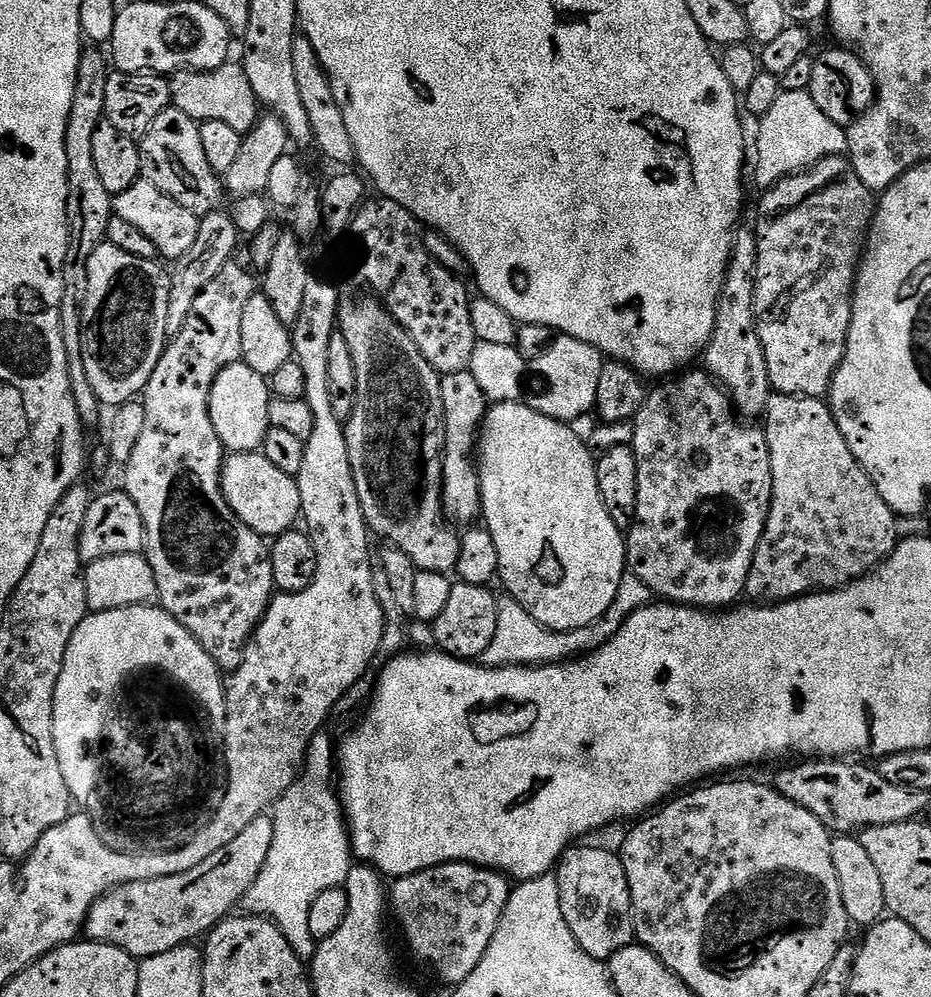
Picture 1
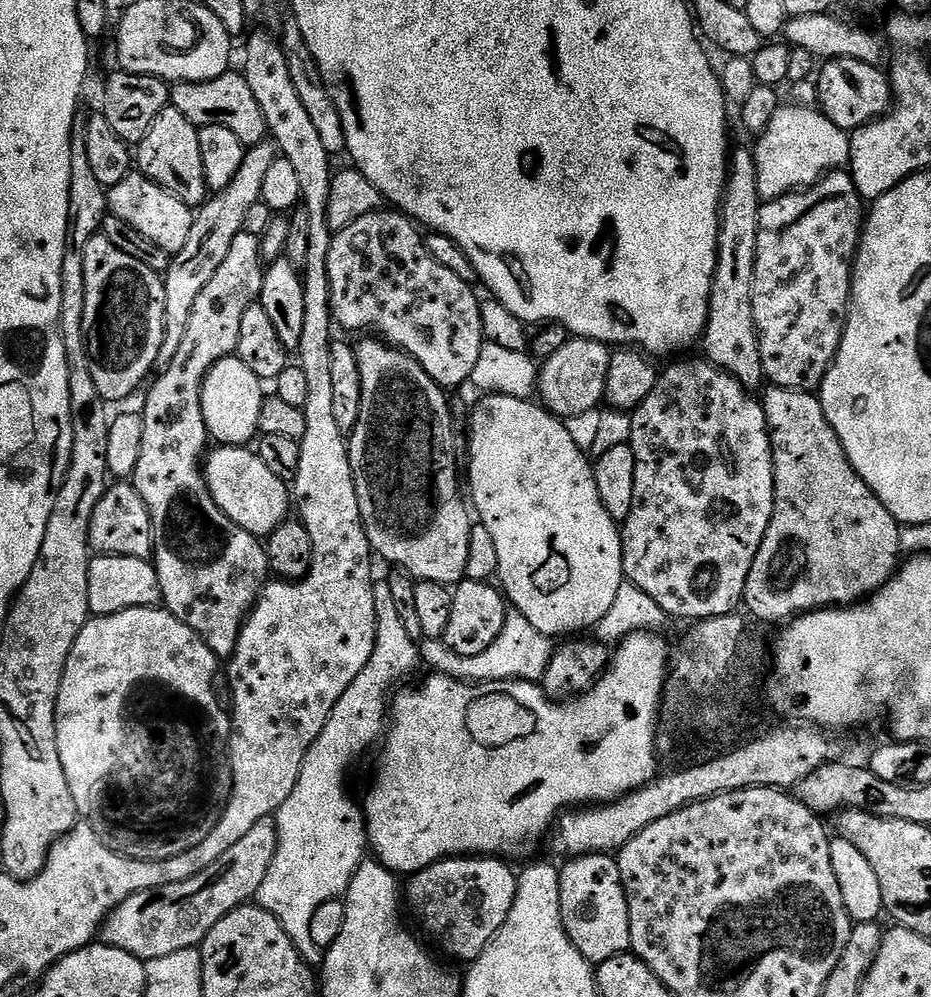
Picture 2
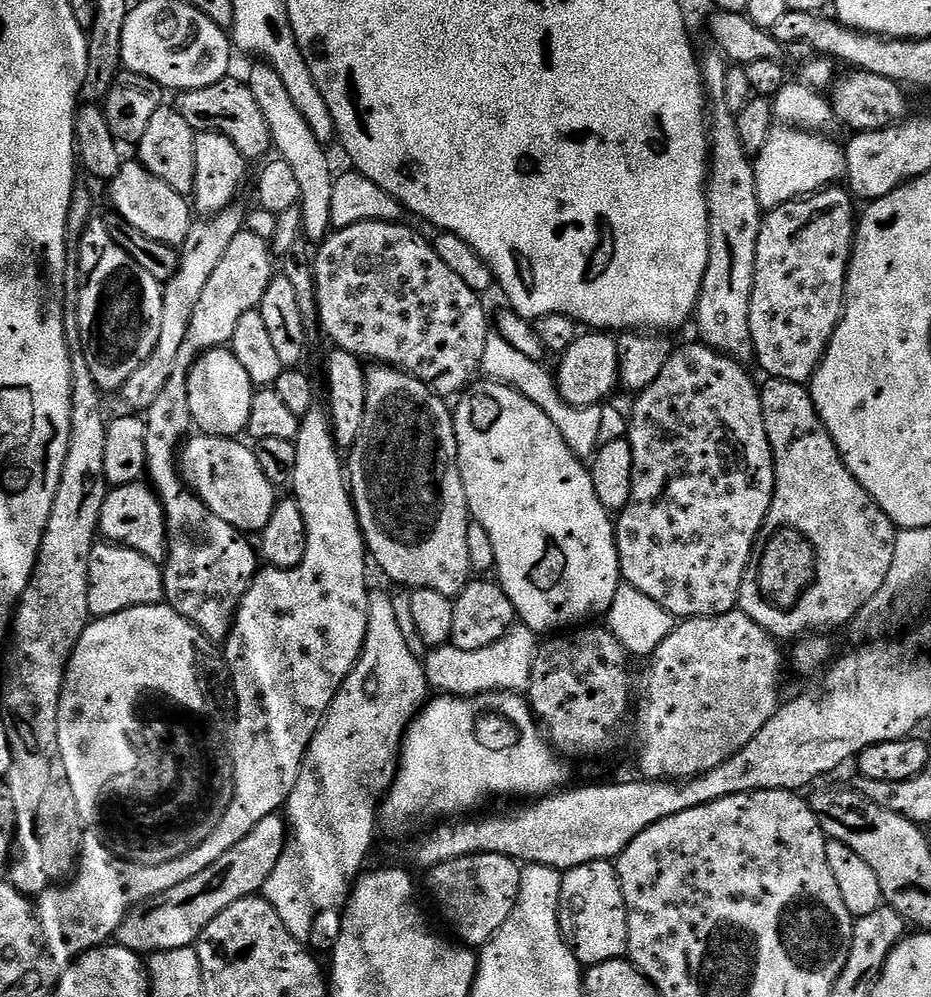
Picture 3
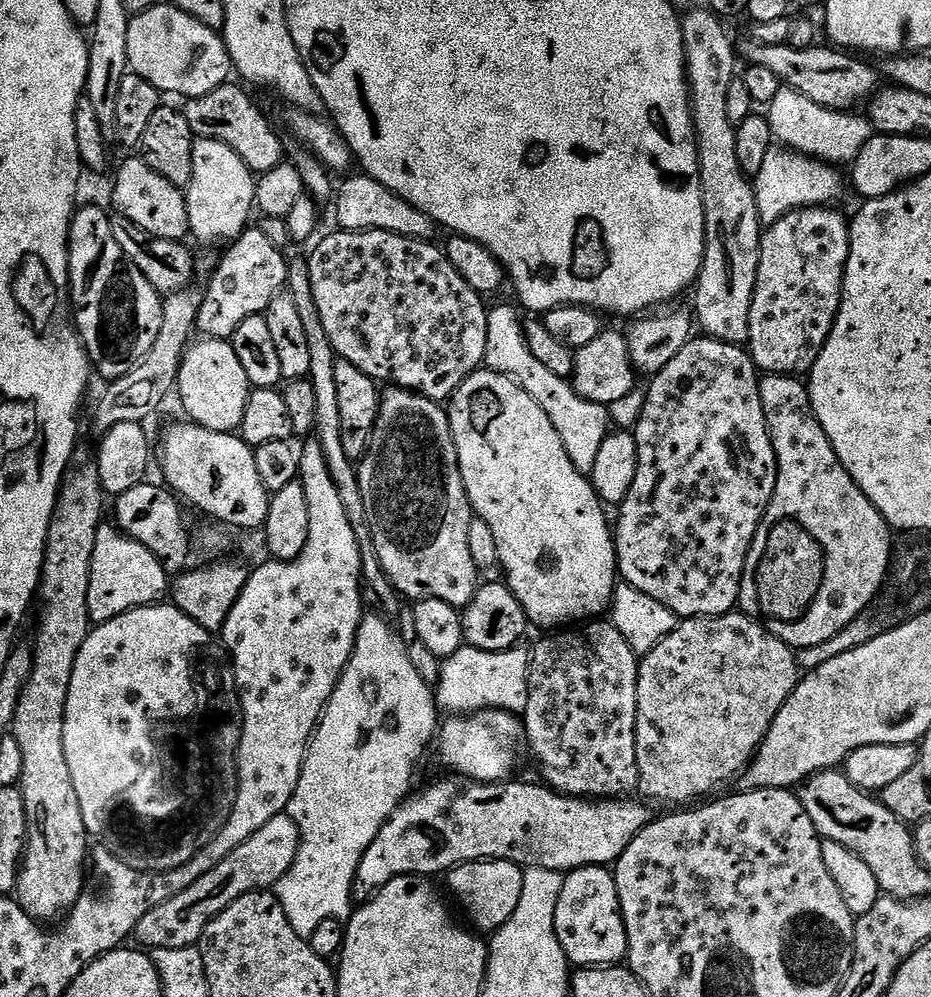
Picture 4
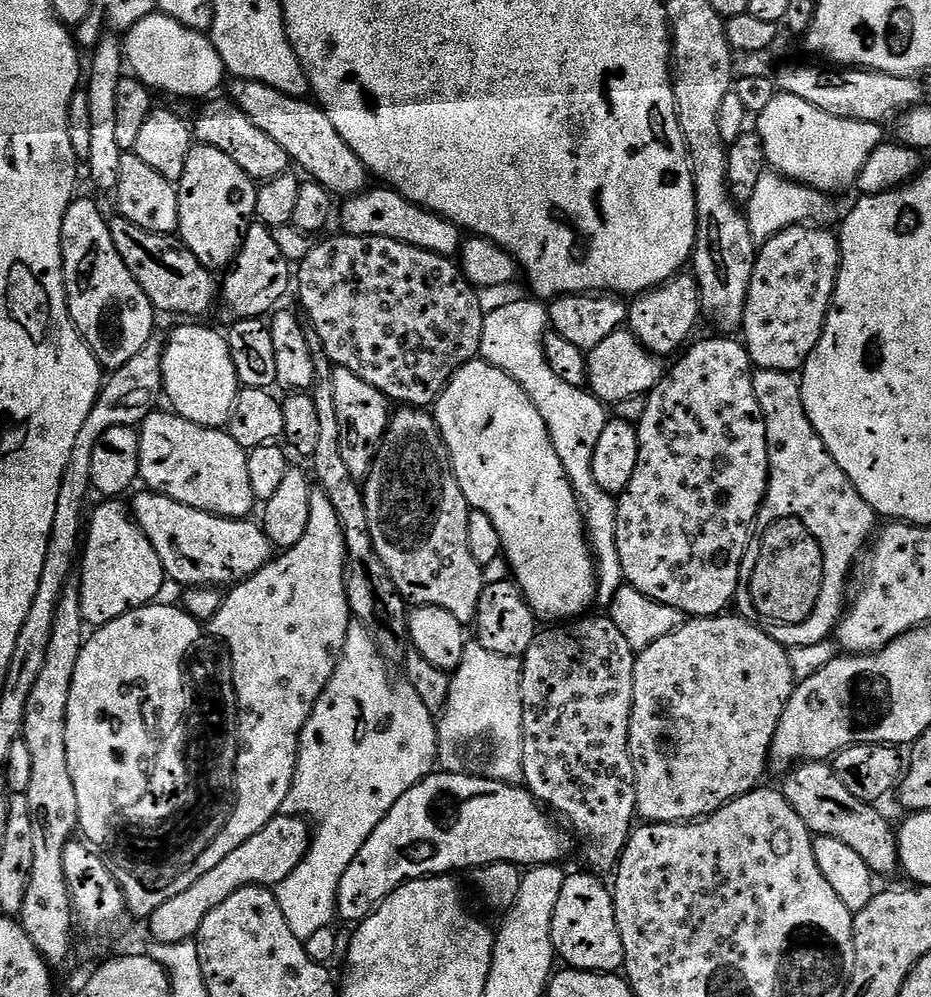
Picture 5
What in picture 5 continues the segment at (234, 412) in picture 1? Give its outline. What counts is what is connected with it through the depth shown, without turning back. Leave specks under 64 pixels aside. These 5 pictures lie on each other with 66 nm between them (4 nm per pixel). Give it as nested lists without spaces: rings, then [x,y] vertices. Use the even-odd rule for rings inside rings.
[[[184,322],[165,347],[163,360],[164,396],[177,416],[203,428],[223,429],[227,425],[241,390],[240,379],[230,358],[230,346],[223,331],[203,328],[200,322]]]

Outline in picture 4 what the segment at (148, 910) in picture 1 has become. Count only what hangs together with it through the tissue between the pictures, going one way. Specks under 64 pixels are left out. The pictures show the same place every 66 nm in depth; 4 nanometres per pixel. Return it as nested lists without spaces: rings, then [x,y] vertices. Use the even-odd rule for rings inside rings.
[[[286,814],[270,818],[254,838],[242,842],[230,858],[218,862],[210,874],[202,874],[198,882],[193,882],[182,894],[174,894],[170,902],[162,902],[162,906],[154,906],[142,922],[138,922],[134,933],[145,949],[154,948],[190,948],[199,945],[200,936],[206,926],[230,902],[242,898],[247,892],[263,892],[275,889],[276,883],[294,866],[294,858],[298,854],[300,831],[298,826]]]

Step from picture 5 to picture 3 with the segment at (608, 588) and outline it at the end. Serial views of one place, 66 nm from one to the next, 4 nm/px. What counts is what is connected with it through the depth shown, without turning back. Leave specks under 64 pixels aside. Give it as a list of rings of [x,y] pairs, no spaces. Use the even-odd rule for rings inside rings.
[[[489,334],[486,338],[486,350],[482,353],[480,372],[489,380],[497,380],[500,384],[511,384],[526,398],[530,398],[530,402],[534,402],[534,406],[541,408],[552,419],[554,426],[558,426],[562,438],[566,438],[566,442],[575,456],[581,458],[595,456],[596,449],[602,443],[600,431],[604,428],[603,411],[605,409],[600,406],[575,408],[567,404],[558,390],[555,375],[551,371],[547,372],[543,368],[544,366],[541,361],[526,358],[526,354],[514,350],[514,346],[510,342],[506,342],[506,338],[502,338],[499,334]]]

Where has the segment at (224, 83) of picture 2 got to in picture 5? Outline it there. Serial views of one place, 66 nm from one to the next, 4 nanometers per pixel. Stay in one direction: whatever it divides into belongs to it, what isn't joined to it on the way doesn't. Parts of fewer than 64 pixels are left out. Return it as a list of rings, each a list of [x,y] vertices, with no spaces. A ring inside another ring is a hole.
[[[230,98],[216,99],[209,99],[205,103],[209,104],[197,114],[196,124],[194,120],[194,136],[199,143],[214,146],[222,150],[222,154],[234,158],[234,162],[246,170],[248,177],[257,182],[273,180],[289,171],[290,161],[286,150],[282,150],[282,146],[278,146],[270,134],[260,130]]]

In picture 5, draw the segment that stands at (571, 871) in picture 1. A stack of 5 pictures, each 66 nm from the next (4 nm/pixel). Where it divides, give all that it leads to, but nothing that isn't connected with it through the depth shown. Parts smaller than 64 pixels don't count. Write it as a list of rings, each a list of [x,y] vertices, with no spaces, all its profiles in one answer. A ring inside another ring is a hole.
[[[591,871],[576,872],[565,875],[562,894],[558,894],[558,906],[554,906],[552,919],[552,947],[557,957],[569,968],[577,968],[583,972],[614,972],[619,973],[624,966],[622,950],[622,934],[618,934],[618,922],[614,914],[614,902],[609,885],[603,884],[599,875]]]

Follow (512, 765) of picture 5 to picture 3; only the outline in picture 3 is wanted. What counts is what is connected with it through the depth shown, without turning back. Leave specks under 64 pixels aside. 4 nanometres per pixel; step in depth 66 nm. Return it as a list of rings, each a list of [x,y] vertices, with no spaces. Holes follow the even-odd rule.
[[[523,626],[513,627],[494,646],[477,652],[454,654],[451,647],[434,648],[423,658],[429,689],[454,696],[481,696],[484,692],[523,693],[532,680],[538,651],[537,633]]]

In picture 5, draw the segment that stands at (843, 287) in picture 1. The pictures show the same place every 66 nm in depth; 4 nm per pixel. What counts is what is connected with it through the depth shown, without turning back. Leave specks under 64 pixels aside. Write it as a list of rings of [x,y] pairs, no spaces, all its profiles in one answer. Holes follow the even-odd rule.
[[[795,224],[759,245],[742,329],[742,343],[757,369],[793,374],[803,369],[822,338],[839,273],[840,241],[827,227]]]

